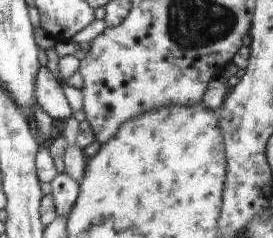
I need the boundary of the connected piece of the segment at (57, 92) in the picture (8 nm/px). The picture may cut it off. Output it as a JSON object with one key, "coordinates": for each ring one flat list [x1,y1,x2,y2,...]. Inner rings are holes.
{"coordinates":[[40,66,40,72,37,75,35,90,36,98,40,108,52,120,68,120,73,116,73,110,64,96,63,88,54,77,54,74,46,67]]}

